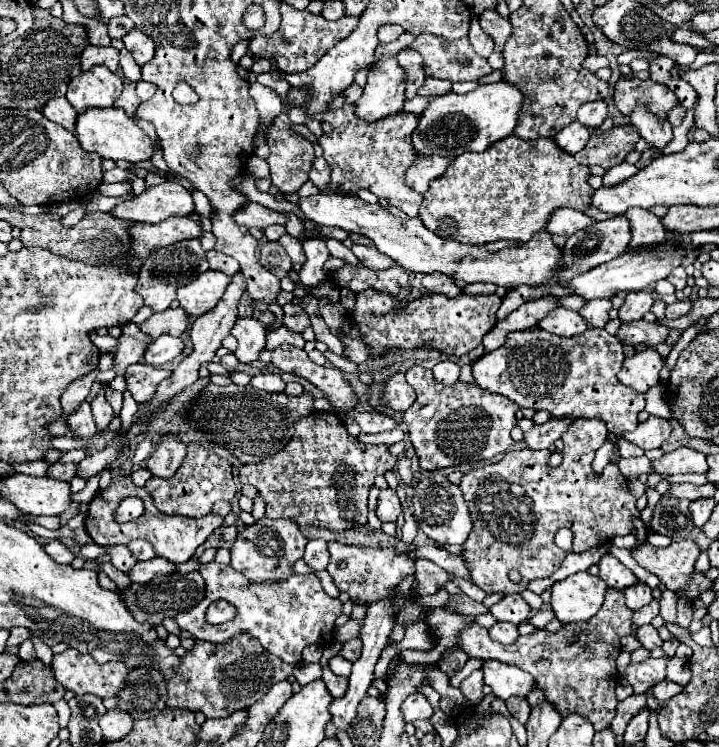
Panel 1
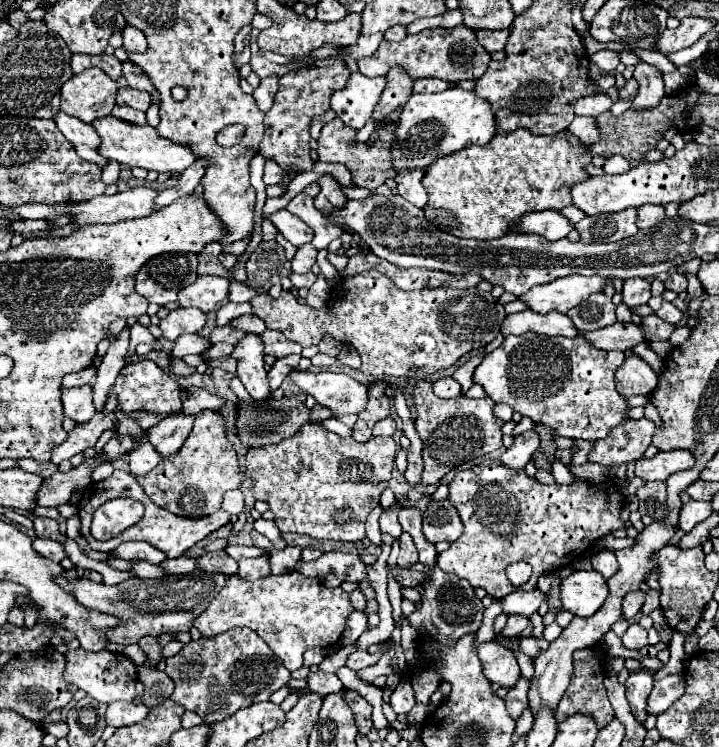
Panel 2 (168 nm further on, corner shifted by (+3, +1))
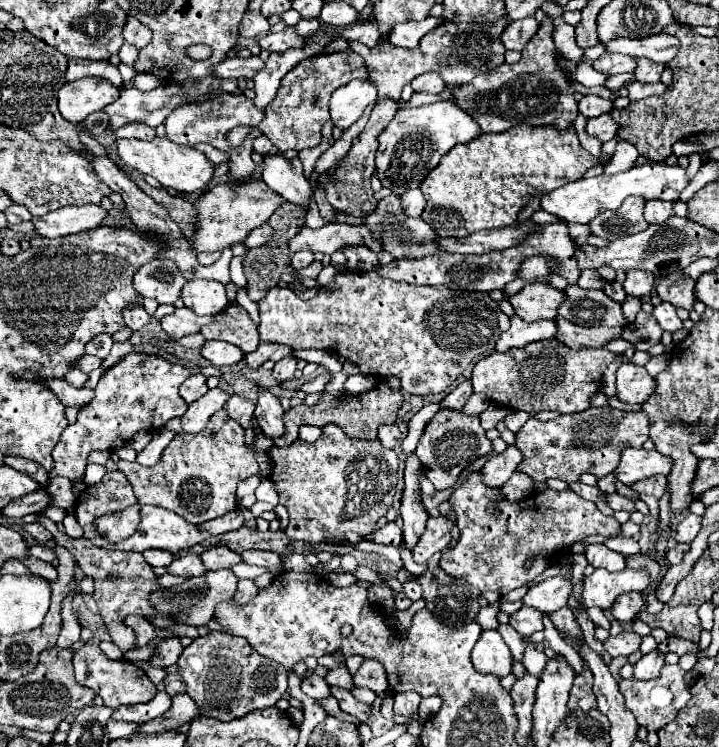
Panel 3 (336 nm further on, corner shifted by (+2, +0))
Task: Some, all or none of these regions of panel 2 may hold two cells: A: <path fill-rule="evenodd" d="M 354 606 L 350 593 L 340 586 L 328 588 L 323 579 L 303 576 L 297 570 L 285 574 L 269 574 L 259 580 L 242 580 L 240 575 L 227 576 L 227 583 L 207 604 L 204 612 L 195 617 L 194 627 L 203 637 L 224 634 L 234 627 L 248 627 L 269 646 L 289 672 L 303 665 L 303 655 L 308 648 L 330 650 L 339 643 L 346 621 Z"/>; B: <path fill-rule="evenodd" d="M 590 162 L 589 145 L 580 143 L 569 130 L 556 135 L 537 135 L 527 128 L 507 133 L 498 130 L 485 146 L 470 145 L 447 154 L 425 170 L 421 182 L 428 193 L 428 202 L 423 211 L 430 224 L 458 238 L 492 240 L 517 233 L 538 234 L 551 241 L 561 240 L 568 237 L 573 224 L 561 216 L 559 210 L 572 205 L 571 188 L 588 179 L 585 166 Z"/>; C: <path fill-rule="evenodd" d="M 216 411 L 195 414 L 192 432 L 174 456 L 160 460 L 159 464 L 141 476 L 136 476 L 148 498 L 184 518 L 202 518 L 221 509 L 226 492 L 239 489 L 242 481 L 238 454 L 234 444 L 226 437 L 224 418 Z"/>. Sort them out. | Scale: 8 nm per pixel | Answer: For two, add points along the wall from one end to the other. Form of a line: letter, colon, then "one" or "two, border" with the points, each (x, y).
A: one
B: two, border (558, 211), (555, 209), (530, 210), (513, 223), (510, 227), (511, 232)
C: one

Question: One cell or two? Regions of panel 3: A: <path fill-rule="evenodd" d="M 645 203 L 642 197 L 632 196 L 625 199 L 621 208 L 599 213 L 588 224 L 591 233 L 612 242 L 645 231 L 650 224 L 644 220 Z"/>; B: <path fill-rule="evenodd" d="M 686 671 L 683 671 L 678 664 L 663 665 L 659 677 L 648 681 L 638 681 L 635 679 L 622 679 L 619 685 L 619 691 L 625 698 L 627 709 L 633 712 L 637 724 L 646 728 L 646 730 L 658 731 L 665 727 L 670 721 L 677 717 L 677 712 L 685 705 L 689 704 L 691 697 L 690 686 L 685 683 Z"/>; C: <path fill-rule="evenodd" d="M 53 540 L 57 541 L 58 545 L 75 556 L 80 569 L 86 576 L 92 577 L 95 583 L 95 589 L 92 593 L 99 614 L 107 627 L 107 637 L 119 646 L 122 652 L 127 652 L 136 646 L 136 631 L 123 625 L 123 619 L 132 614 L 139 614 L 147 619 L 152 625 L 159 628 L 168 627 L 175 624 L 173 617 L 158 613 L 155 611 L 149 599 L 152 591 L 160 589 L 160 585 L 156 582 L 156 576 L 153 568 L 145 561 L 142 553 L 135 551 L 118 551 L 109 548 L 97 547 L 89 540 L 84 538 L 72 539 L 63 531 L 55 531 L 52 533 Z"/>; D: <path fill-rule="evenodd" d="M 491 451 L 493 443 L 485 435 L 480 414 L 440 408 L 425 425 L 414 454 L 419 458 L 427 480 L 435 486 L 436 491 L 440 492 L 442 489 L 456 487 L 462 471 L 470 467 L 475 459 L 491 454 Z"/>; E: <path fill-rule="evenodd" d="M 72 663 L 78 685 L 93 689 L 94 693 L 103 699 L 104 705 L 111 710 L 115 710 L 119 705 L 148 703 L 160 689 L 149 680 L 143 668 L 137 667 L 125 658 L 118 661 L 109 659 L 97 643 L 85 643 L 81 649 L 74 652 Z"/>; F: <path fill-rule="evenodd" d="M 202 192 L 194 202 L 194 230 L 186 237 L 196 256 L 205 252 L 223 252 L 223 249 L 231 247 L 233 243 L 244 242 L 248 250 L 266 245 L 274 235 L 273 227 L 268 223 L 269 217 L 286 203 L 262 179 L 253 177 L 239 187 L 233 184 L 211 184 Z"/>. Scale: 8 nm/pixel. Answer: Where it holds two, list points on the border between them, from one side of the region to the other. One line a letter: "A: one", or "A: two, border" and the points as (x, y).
A: one
B: one
C: one
D: one
E: one
F: two, border (267, 223), (264, 222), (257, 226), (244, 241)

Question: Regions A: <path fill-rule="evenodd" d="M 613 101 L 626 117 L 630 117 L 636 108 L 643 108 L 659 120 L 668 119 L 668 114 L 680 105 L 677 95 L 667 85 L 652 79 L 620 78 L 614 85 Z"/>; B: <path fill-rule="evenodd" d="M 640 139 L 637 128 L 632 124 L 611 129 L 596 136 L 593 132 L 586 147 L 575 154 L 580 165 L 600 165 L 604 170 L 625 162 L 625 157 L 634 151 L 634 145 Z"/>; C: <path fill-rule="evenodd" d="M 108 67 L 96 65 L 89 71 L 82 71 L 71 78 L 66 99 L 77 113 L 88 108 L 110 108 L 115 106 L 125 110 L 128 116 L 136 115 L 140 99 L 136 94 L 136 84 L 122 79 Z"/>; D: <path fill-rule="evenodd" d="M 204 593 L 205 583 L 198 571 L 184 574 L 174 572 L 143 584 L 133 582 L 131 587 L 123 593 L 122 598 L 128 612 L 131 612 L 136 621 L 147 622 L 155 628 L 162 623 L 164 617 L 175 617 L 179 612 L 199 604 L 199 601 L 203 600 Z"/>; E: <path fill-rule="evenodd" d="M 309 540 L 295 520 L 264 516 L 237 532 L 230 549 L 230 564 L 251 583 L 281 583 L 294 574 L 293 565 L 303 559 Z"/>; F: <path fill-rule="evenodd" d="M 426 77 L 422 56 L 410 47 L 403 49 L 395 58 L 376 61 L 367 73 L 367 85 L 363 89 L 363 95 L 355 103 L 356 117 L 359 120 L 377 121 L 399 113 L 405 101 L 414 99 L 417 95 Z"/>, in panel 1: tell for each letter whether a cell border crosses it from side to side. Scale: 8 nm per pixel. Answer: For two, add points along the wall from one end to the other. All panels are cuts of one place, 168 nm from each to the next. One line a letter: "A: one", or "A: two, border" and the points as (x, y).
A: one
B: one
C: two, border (124, 79), (123, 88), (114, 101), (114, 105)
D: one
E: one
F: two, border (393, 58), (398, 62), (398, 65), (405, 74), (406, 99)

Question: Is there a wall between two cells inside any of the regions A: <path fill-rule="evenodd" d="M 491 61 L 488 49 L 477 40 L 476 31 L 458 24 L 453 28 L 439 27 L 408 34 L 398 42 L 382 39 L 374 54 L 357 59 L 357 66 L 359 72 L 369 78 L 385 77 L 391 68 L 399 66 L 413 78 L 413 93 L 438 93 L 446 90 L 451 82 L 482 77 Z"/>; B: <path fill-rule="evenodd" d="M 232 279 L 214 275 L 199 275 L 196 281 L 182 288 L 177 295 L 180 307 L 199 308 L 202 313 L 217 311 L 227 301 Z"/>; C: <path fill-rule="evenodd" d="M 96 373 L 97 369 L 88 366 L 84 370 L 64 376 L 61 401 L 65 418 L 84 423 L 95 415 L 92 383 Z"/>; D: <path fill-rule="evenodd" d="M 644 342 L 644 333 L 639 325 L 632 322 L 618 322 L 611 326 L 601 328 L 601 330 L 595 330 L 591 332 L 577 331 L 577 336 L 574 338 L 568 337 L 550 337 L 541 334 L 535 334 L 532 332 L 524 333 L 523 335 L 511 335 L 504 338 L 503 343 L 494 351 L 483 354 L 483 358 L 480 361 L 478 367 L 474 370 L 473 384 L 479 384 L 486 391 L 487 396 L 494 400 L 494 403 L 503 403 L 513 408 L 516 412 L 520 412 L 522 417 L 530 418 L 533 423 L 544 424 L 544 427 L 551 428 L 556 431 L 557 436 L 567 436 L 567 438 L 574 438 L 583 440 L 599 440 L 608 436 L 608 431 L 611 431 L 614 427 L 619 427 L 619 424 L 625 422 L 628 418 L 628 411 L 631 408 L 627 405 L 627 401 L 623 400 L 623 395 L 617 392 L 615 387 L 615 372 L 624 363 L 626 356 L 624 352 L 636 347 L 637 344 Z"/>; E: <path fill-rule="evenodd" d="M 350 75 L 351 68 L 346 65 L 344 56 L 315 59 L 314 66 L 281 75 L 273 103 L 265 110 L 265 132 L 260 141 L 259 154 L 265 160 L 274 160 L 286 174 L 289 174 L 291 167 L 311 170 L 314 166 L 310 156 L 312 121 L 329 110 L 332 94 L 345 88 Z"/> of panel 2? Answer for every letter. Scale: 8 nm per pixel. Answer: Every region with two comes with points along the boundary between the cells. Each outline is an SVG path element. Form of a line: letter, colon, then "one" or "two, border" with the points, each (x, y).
A: two, border (413, 79), (428, 76), (437, 77), (449, 82)
B: one
C: two, border (91, 384), (86, 383), (79, 386), (62, 387)
D: two, border (577, 335), (581, 335), (600, 349), (616, 349), (623, 352)
E: one

